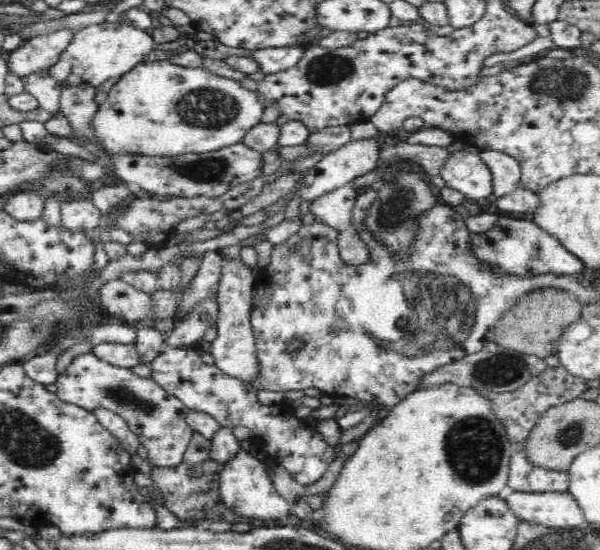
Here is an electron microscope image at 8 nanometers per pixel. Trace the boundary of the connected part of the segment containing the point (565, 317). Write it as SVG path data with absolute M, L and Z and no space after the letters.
M541 288L524 294L513 307L504 311L493 329L494 341L523 353L545 358L557 353L558 339L570 323L581 317L582 304L567 291Z

